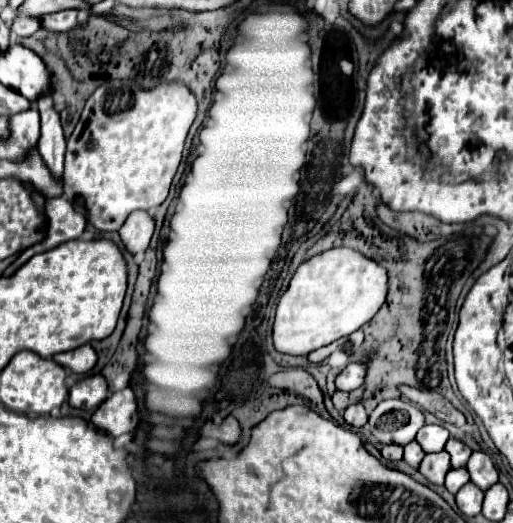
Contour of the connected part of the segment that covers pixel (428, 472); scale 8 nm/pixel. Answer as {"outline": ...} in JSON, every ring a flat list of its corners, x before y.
{"outline":[[445,450,437,454,427,454,419,466,419,472,433,484,443,484,445,474,449,470,451,470,451,464,449,464,449,454]]}

